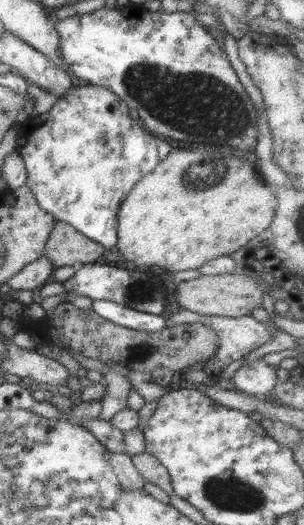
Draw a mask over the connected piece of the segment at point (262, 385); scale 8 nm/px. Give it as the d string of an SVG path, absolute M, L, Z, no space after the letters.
M261 358L253 362L244 363L230 379L239 392L246 393L254 398L265 398L279 381L276 375L277 366L272 367Z

